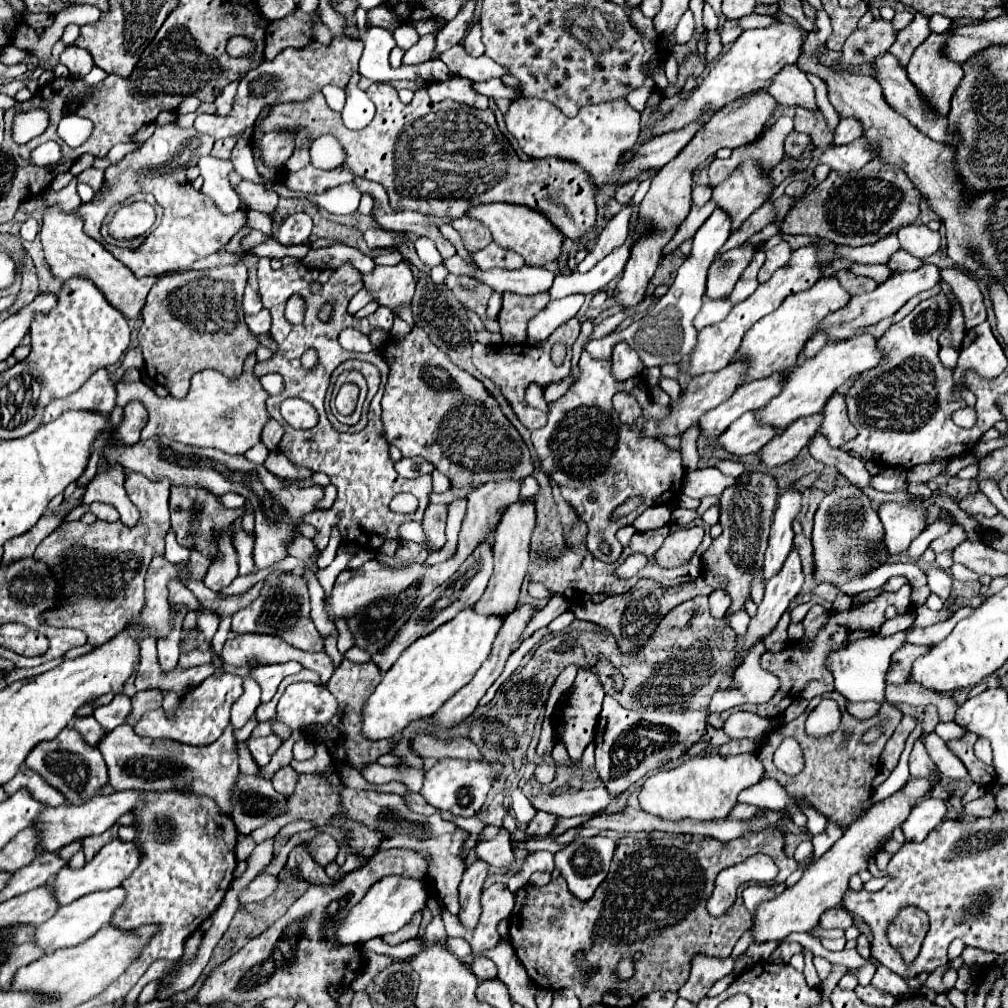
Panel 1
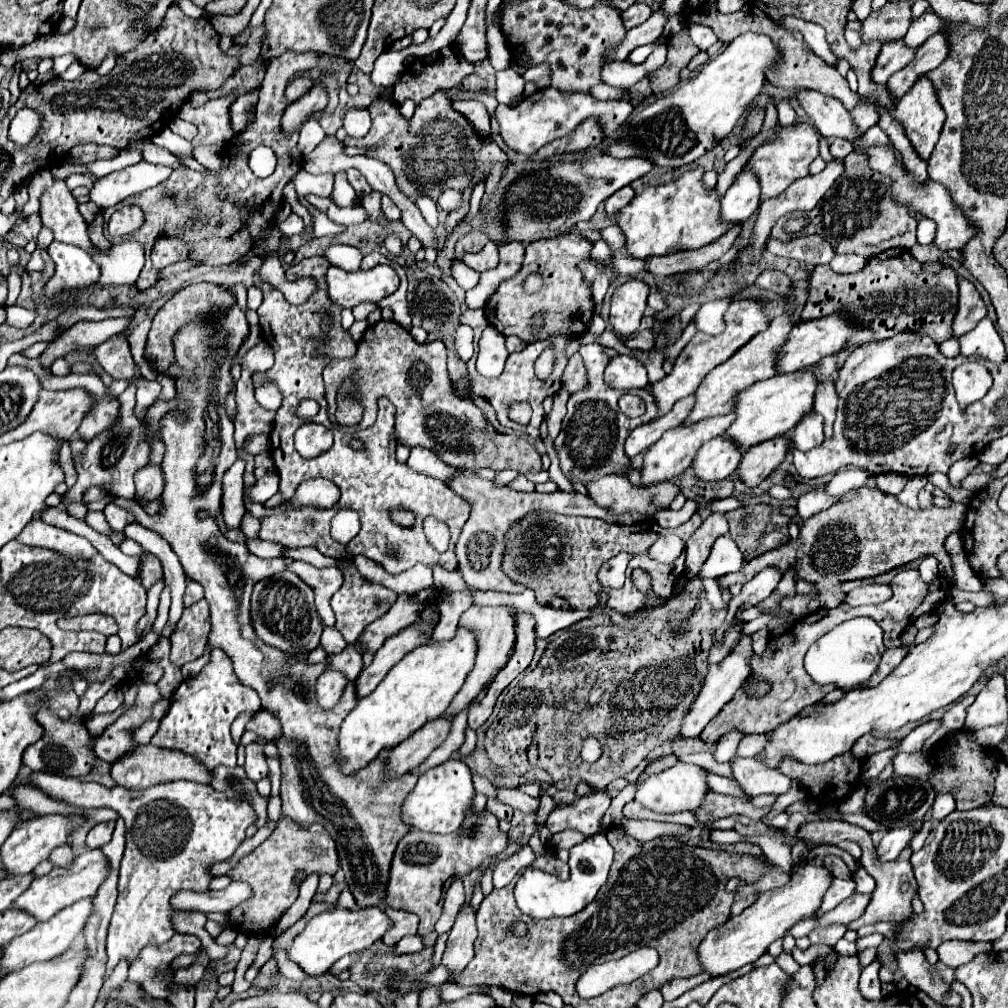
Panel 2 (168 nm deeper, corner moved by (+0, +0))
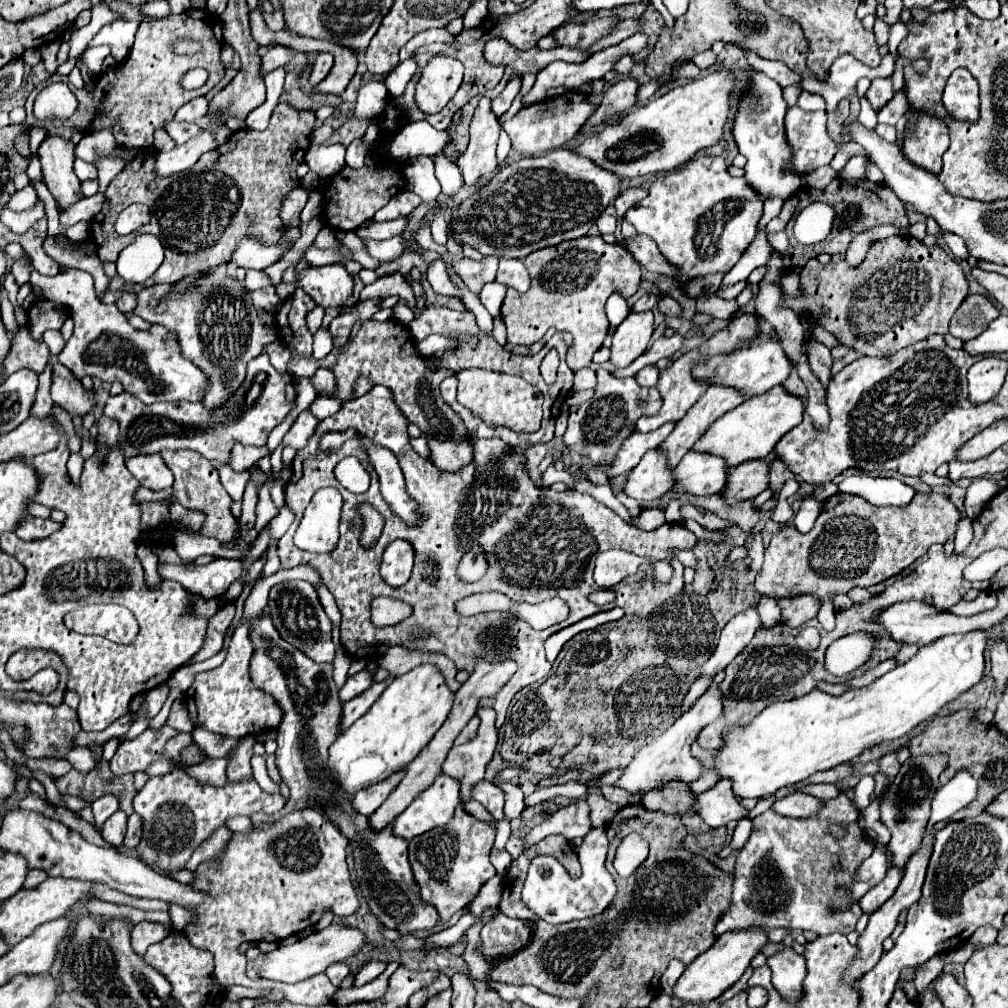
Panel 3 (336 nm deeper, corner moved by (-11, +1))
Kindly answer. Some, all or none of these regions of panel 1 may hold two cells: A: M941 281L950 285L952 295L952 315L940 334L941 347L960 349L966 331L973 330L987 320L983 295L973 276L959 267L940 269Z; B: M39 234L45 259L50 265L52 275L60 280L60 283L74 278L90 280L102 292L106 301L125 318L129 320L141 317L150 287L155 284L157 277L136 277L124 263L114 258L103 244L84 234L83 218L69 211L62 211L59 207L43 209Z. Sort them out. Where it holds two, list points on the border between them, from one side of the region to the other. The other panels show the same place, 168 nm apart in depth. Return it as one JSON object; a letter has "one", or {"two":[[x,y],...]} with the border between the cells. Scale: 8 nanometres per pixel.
{"A":{"two":[[952,298],[954,297],[960,306],[964,318],[964,326],[967,330]]},"B":"one"}

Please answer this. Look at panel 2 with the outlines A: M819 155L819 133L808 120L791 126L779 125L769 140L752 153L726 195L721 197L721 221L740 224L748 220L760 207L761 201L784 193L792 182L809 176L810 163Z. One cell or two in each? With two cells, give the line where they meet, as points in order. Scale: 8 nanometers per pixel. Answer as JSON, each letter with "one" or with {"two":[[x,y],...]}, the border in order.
{"A":{"two":[[746,166],[750,167],[758,178],[761,200]]}}

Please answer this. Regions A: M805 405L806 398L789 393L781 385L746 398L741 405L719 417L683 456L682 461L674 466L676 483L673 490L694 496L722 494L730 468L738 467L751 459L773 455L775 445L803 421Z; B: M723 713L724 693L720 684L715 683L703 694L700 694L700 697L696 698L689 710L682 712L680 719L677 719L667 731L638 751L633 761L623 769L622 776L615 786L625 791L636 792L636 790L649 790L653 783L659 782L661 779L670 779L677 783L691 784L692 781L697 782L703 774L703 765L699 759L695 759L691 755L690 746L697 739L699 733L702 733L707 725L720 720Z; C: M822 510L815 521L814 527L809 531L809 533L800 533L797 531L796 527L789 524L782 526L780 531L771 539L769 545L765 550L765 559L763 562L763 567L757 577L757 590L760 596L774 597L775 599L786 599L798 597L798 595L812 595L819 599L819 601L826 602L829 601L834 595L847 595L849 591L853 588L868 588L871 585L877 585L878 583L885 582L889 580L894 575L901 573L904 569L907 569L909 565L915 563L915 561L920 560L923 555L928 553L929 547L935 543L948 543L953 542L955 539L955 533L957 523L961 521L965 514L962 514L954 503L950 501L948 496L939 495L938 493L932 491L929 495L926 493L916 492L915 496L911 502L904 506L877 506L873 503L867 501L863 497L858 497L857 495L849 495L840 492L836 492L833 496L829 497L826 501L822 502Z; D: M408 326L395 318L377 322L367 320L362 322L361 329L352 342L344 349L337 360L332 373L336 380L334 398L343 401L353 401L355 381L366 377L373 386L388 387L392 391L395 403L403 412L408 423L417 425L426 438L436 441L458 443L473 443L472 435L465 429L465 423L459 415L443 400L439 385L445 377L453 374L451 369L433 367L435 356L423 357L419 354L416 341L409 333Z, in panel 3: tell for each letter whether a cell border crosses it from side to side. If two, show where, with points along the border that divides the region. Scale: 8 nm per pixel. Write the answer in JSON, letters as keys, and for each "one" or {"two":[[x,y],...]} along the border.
{"A":{"two":[[691,448],[722,456],[729,468]]},"B":"one","C":"one","D":"one"}

